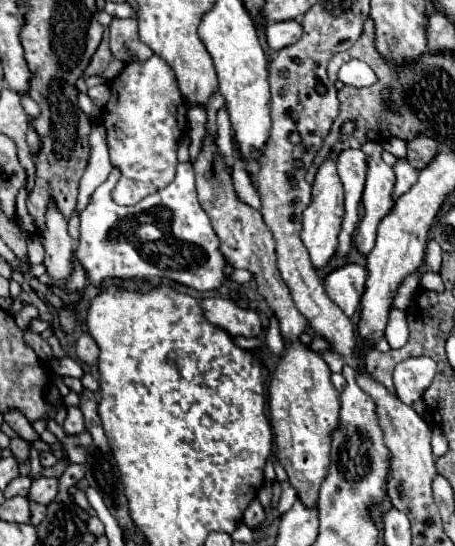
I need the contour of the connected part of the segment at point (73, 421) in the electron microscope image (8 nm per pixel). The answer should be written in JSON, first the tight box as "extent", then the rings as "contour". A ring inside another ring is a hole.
{"extent":[64,407,84,435],"contour":[[[68,407],[68,415],[66,415],[66,421],[64,421],[64,431],[68,435],[78,435],[84,431],[84,415],[78,407]]]}

